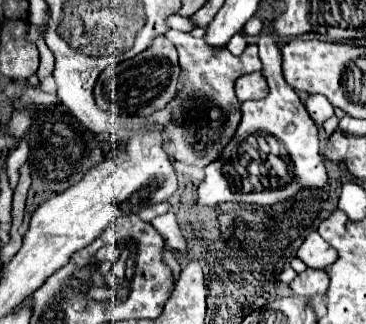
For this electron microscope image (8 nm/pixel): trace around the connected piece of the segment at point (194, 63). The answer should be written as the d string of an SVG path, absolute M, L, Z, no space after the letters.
M170 29L166 37L178 47L180 67L188 69L188 73L180 75L184 87L178 91L178 97L180 99L186 97L186 101L178 101L176 107L178 117L170 117L170 121L164 125L162 131L168 137L168 141L172 141L176 147L174 153L176 161L204 169L206 165L214 163L220 157L222 149L230 143L230 139L238 129L242 111L240 111L240 101L234 93L234 83L244 73L262 71L258 45L250 43L242 55L232 55L226 47L214 49L204 39L194 39L190 33Z

